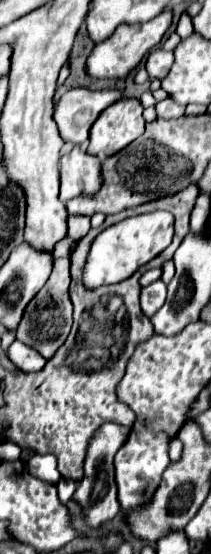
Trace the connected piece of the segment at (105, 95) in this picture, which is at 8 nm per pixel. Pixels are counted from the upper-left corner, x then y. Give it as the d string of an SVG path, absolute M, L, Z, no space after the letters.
M74 88L66 92L56 104L54 120L58 124L62 140L82 144L88 140L88 132L106 106L122 98L120 90L86 90Z

